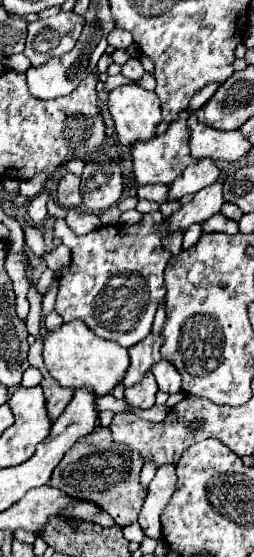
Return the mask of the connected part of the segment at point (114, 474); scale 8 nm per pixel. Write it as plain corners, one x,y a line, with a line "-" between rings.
97,425
93,433
77,439
77,443
65,453
61,463
53,469
51,487
59,487
63,493
73,495
75,499
89,499
101,509
105,509
117,525
125,527
137,521
141,511
145,489
139,483
139,471
143,467
143,459
139,453
129,447
121,447
111,439
109,427

